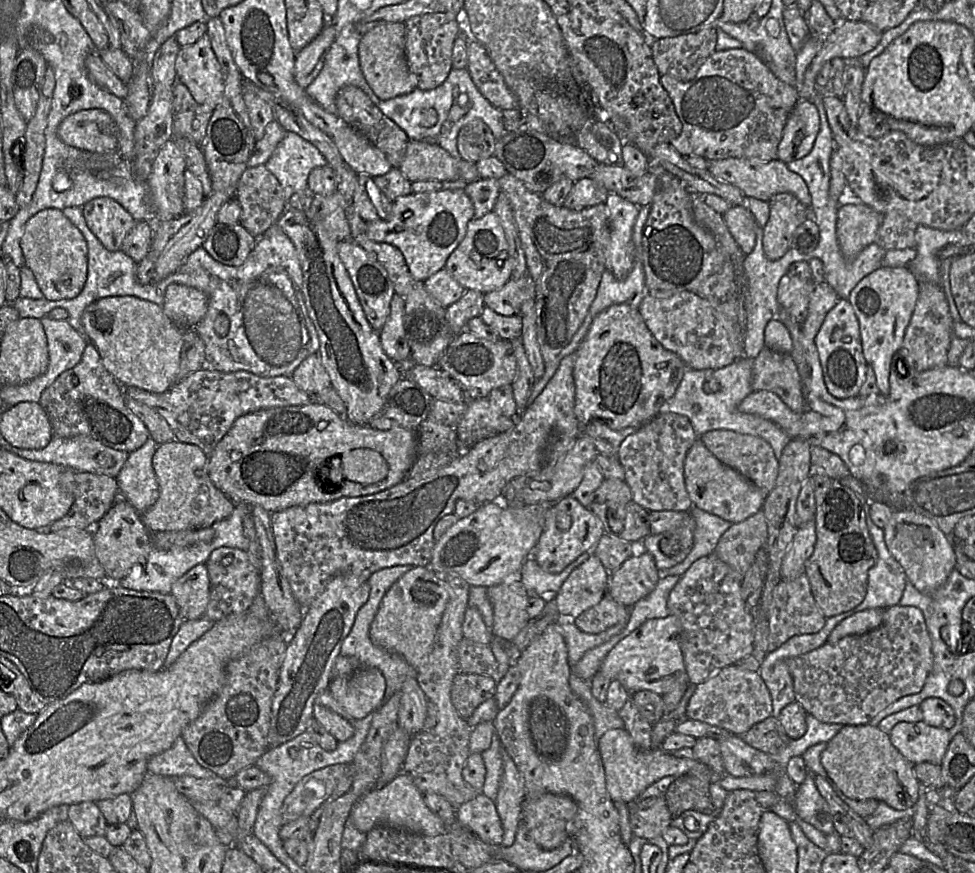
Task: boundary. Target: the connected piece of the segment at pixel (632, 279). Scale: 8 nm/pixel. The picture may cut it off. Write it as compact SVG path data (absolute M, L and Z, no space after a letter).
M650 206L639 207L638 216L632 230L632 241L635 245L634 263L628 276L625 279L619 280L615 278L614 275L609 270L605 270L603 272L595 299L593 300L587 312L587 315L585 316L577 332L572 337L570 343L564 349L562 349L561 359L569 354L572 354L573 352L576 352L581 341L585 337L592 321L600 312L610 307L611 305L628 303L628 302L637 307L643 294L646 293L645 274L644 274L644 269L642 264L642 233L643 233L643 227L647 221L649 213L650 213Z

